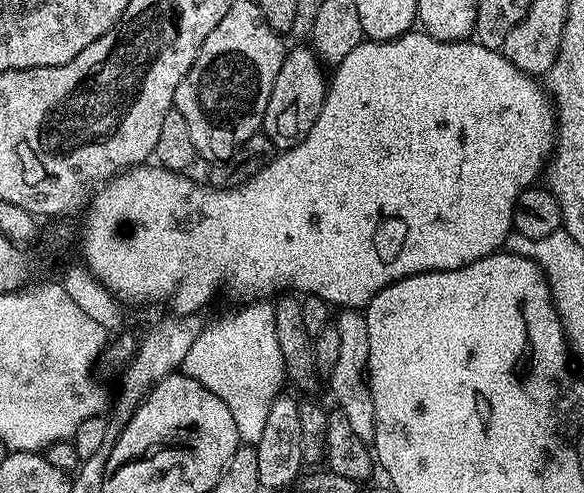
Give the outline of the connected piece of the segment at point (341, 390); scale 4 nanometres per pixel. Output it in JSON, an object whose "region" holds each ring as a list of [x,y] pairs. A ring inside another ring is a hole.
{"region":[[[346,308],[337,315],[336,325],[340,332],[340,352],[336,360],[336,368],[328,376],[330,390],[338,401],[337,409],[344,416],[348,416],[348,424],[360,440],[368,444],[373,443],[376,432],[376,404],[372,404],[370,379],[366,376],[368,364],[368,324],[365,313],[358,308]]]}

